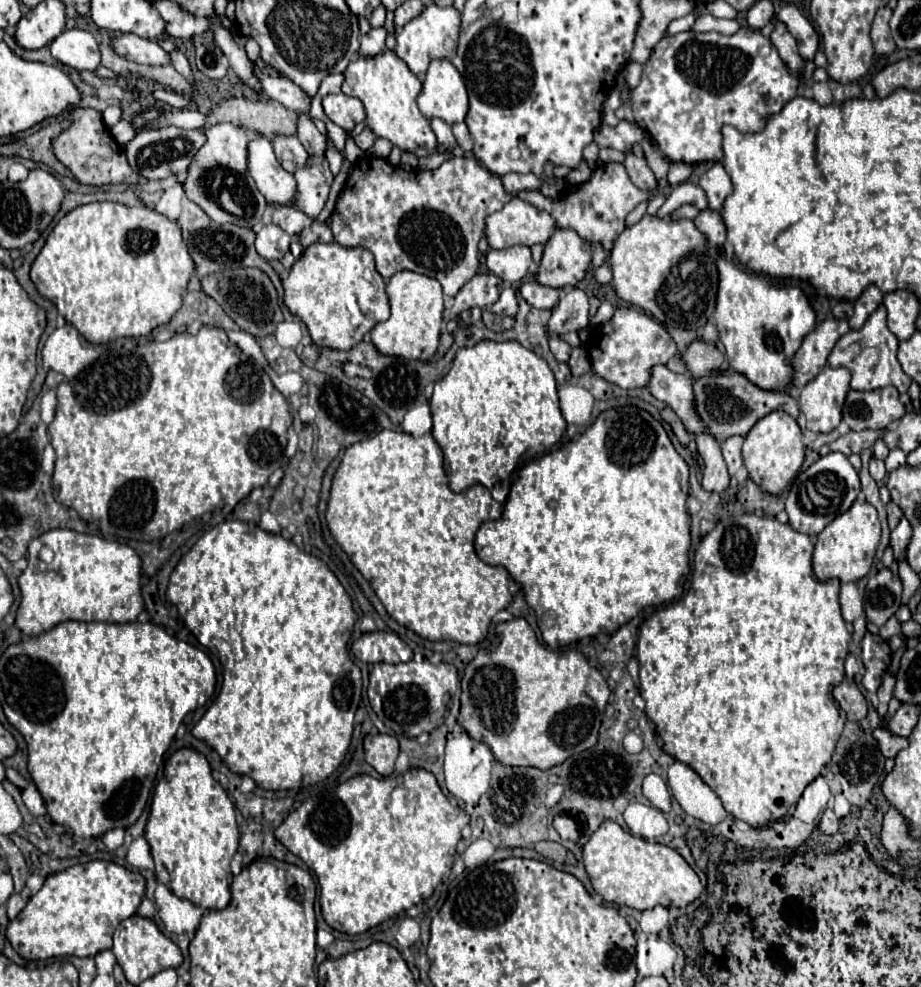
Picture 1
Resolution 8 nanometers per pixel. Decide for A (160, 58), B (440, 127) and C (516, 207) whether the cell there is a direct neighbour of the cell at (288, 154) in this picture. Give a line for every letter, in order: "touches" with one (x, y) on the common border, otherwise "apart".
A: apart
B: apart
C: apart

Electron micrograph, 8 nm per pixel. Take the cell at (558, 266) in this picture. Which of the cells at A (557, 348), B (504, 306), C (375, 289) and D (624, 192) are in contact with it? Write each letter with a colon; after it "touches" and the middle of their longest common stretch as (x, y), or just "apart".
A: apart
B: apart
C: apart
D: touches (577, 234)

